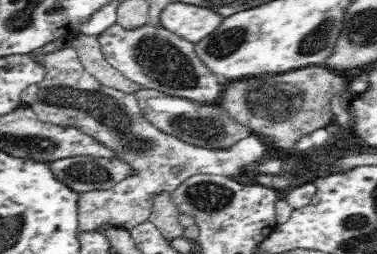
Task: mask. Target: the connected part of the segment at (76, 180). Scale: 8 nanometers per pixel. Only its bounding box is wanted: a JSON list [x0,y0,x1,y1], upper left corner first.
[49,156,133,194]

